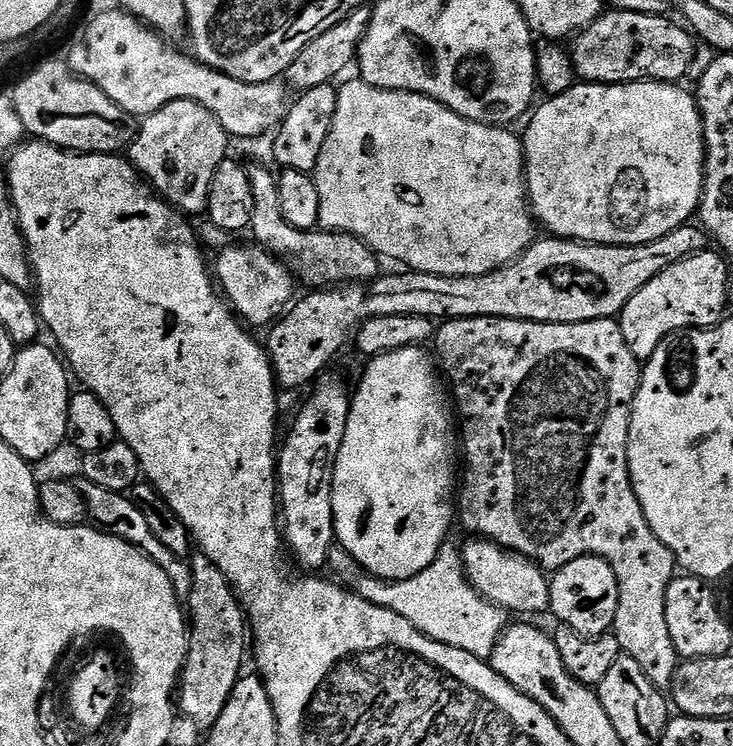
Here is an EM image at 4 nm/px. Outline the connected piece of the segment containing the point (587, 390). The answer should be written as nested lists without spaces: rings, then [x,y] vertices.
[[[462,318],[441,323],[434,337],[435,344],[438,364],[450,385],[450,392],[454,397],[454,408],[458,413],[459,423],[462,425],[464,485],[461,488],[459,485],[458,488],[459,523],[461,520],[465,530],[472,532],[468,534],[473,537],[492,540],[500,547],[508,549],[509,552],[516,552],[528,560],[535,560],[545,570],[561,568],[566,566],[566,562],[574,562],[574,558],[583,556],[597,556],[610,562],[620,583],[620,601],[614,635],[620,643],[621,653],[634,658],[634,662],[642,666],[642,674],[650,678],[655,688],[671,689],[678,657],[674,650],[674,642],[670,642],[670,629],[666,626],[666,590],[677,575],[678,565],[672,551],[657,538],[654,530],[650,530],[650,522],[646,522],[646,514],[642,514],[642,506],[634,494],[634,486],[630,478],[628,435],[634,398],[640,385],[642,364],[630,350],[630,346],[626,346],[626,338],[622,338],[619,323],[615,319],[591,320],[577,324],[539,324],[533,320]]]

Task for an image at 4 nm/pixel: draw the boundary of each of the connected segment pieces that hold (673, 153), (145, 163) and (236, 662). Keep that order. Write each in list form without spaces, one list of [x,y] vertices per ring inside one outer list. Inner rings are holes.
[[[636,80],[633,84],[590,84],[578,82],[566,94],[545,99],[544,105],[527,117],[524,142],[524,181],[528,184],[528,203],[533,216],[549,228],[553,237],[580,240],[584,244],[645,244],[678,230],[697,215],[704,189],[704,123],[695,95],[676,82]]]
[[[179,100],[139,121],[126,156],[163,199],[192,217],[208,211],[210,182],[214,182],[214,170],[229,155],[228,143],[228,132],[206,106],[193,100]]]
[[[197,551],[191,557],[192,585],[186,598],[190,613],[188,653],[184,671],[178,681],[178,708],[188,720],[193,720],[203,730],[211,730],[218,722],[226,702],[232,697],[234,686],[240,681],[244,664],[244,640],[249,639],[250,625],[243,604],[236,597],[226,574]]]

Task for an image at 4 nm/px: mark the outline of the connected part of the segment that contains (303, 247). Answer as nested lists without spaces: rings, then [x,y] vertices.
[[[249,163],[247,170],[250,190],[254,190],[254,218],[250,229],[250,236],[253,238],[251,239],[273,256],[282,258],[299,279],[301,276],[306,283],[312,284],[308,286],[319,290],[337,284],[367,282],[381,275],[381,257],[356,236],[327,230],[303,232],[290,226],[290,222],[282,218],[282,206],[278,203],[277,173],[271,172],[264,164]]]

